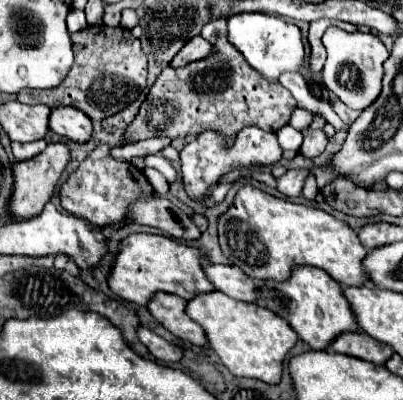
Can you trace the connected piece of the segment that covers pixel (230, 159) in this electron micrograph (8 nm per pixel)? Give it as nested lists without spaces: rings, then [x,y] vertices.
[[[247,126],[227,144],[225,136],[217,130],[205,130],[201,136],[191,140],[181,150],[181,178],[185,182],[185,190],[191,198],[199,200],[207,196],[207,188],[219,180],[221,174],[239,168],[239,166],[253,166],[253,164],[277,164],[281,160],[281,146],[277,142],[275,132],[265,132],[257,126]]]

